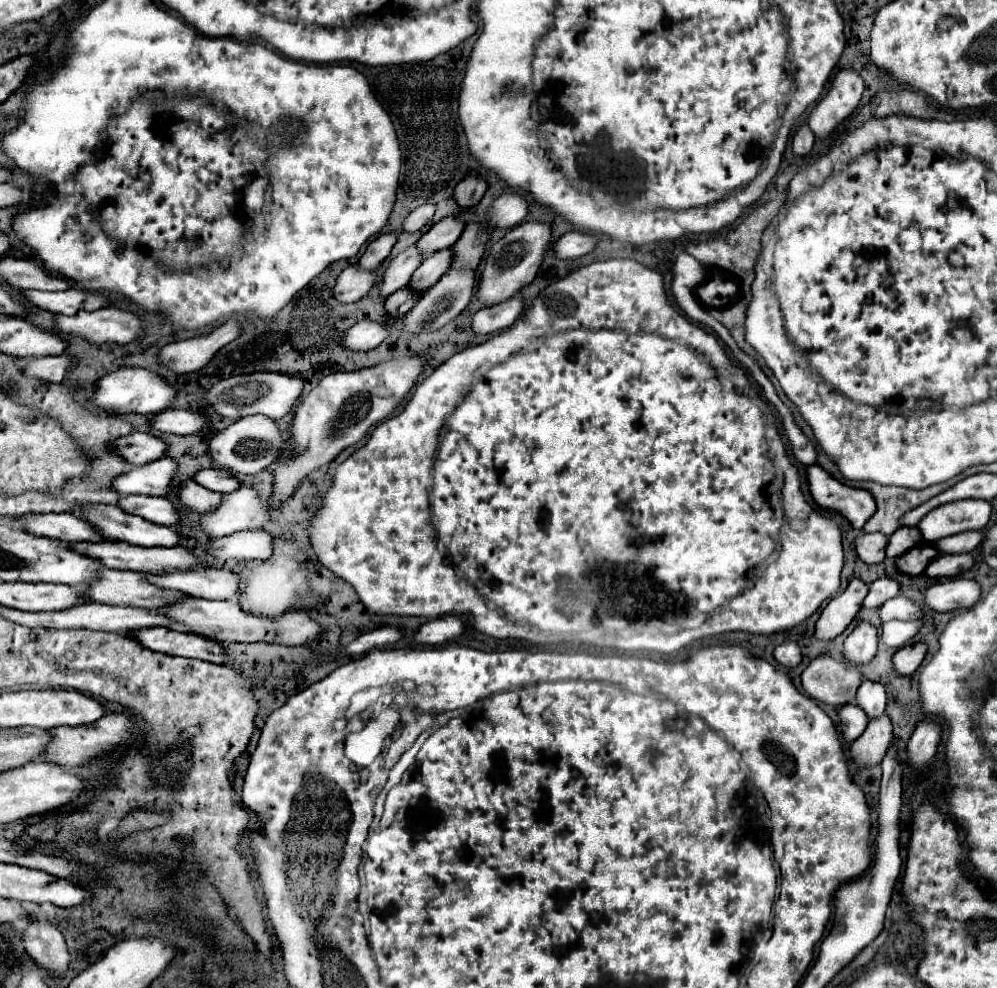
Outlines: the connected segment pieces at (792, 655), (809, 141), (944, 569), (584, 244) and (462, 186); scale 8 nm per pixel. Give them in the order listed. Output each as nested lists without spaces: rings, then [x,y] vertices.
[[[785,641],[775,649],[775,661],[785,667],[797,667],[801,663],[801,649],[793,641]]]
[[[803,125],[793,137],[793,153],[795,155],[807,155],[813,149],[813,143],[815,143],[815,137],[813,137],[811,129],[807,125]]]
[[[961,553],[961,555],[939,555],[935,561],[927,565],[923,575],[927,577],[955,577],[965,569],[973,567],[973,555]]]
[[[569,231],[553,243],[555,257],[559,259],[577,259],[585,253],[591,253],[595,247],[595,237],[579,231]]]
[[[469,175],[461,183],[457,183],[457,187],[453,191],[453,199],[455,199],[457,207],[465,211],[465,209],[475,207],[481,201],[485,189],[487,189],[485,179],[475,177],[475,175]]]

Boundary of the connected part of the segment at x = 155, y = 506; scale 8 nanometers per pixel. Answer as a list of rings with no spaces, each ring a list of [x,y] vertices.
[[[125,495],[119,499],[119,507],[129,515],[139,515],[157,525],[175,525],[179,515],[175,507],[165,497],[147,497],[147,495]]]

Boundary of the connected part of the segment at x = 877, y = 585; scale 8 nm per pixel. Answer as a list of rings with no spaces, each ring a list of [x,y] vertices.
[[[889,577],[877,579],[875,583],[871,583],[869,595],[865,597],[863,607],[881,607],[891,597],[897,597],[897,593],[899,593],[899,583],[897,581],[889,579]]]

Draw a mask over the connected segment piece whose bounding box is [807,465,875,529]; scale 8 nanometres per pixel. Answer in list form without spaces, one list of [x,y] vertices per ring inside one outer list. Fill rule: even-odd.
[[[819,465],[807,467],[807,477],[813,499],[821,507],[841,513],[845,519],[851,521],[855,529],[861,529],[865,521],[875,513],[875,499],[869,491],[839,483]]]

